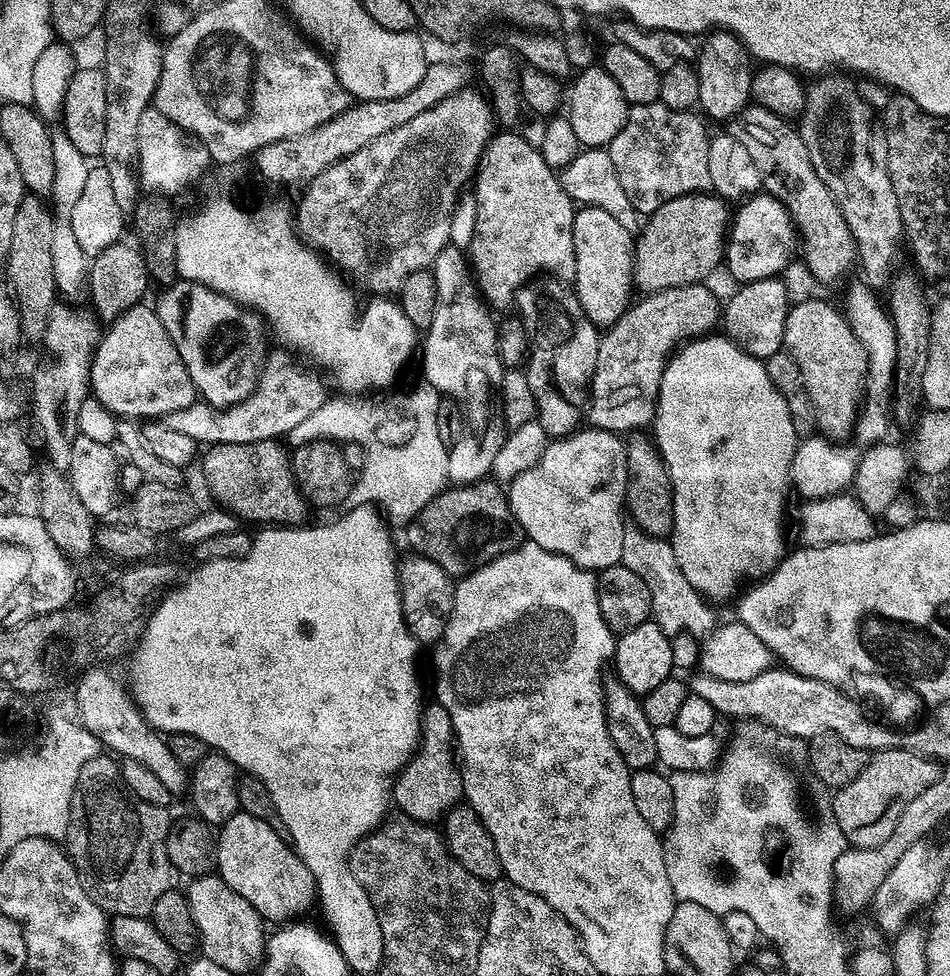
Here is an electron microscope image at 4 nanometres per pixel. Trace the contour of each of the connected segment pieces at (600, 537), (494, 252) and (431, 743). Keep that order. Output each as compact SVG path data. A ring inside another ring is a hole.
M584 426L569 435L553 439L537 464L513 477L506 491L508 509L531 543L557 552L593 574L620 563L628 498L628 445L617 433Z
M500 130L493 135L480 155L478 171L475 173L478 202L478 222L474 222L474 238L470 249L470 265L481 297L493 309L504 308L516 299L516 292L527 280L541 270L574 266L574 238L572 223L576 217L574 201L560 184L560 177L544 161L539 147L532 144L516 130Z
M425 703L420 709L420 747L408 759L406 766L396 773L396 781L392 784L392 800L403 815L415 820L436 822L461 803L463 794L464 783L454 751L450 714L441 704Z

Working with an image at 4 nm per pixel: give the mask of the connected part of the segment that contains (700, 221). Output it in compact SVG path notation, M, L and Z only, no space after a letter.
M693 194L691 196L679 196L674 198L670 202L666 202L662 206L658 206L658 210L654 210L643 221L643 227L640 229L638 235L634 240L634 251L632 253L632 283L637 289L641 288L641 293L651 294L654 292L661 292L667 288L673 288L674 286L686 286L687 284L698 284L707 281L708 275L717 267L718 269L722 264L722 245L726 240L726 229L730 224L730 208L721 197L715 194Z

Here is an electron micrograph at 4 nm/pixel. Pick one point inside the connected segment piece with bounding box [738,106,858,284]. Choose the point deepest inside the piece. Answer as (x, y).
(786, 173)

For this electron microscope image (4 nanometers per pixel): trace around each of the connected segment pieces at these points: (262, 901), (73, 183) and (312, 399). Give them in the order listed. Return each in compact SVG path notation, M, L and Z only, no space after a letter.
M243 810L235 812L228 821L219 825L215 871L224 879L226 886L230 886L234 894L242 894L242 898L246 898L246 902L250 902L250 906L254 906L254 910L260 913L265 921L284 922L295 917L292 915L302 911L312 899L317 899L316 879L312 877L291 843L279 831L276 833L270 825L272 824L267 819L255 817Z
M63 130L52 132L51 146L54 153L54 186L50 202L54 222L53 244L50 252L53 255L53 271L57 293L64 299L76 300L85 293L89 285L89 272L91 261L78 244L74 235L73 212L75 203L83 193L83 187L87 181L87 175L91 168L89 159L81 154L70 138Z
M276 352L268 360L264 377L259 377L256 391L243 403L225 409L197 402L186 410L175 412L170 422L174 430L182 430L182 434L194 438L200 446L276 440L287 437L288 432L298 426L298 422L305 420L309 414L314 414L314 410L318 410L318 406L322 406L329 398L330 392L324 389L323 382L310 369L303 368Z

